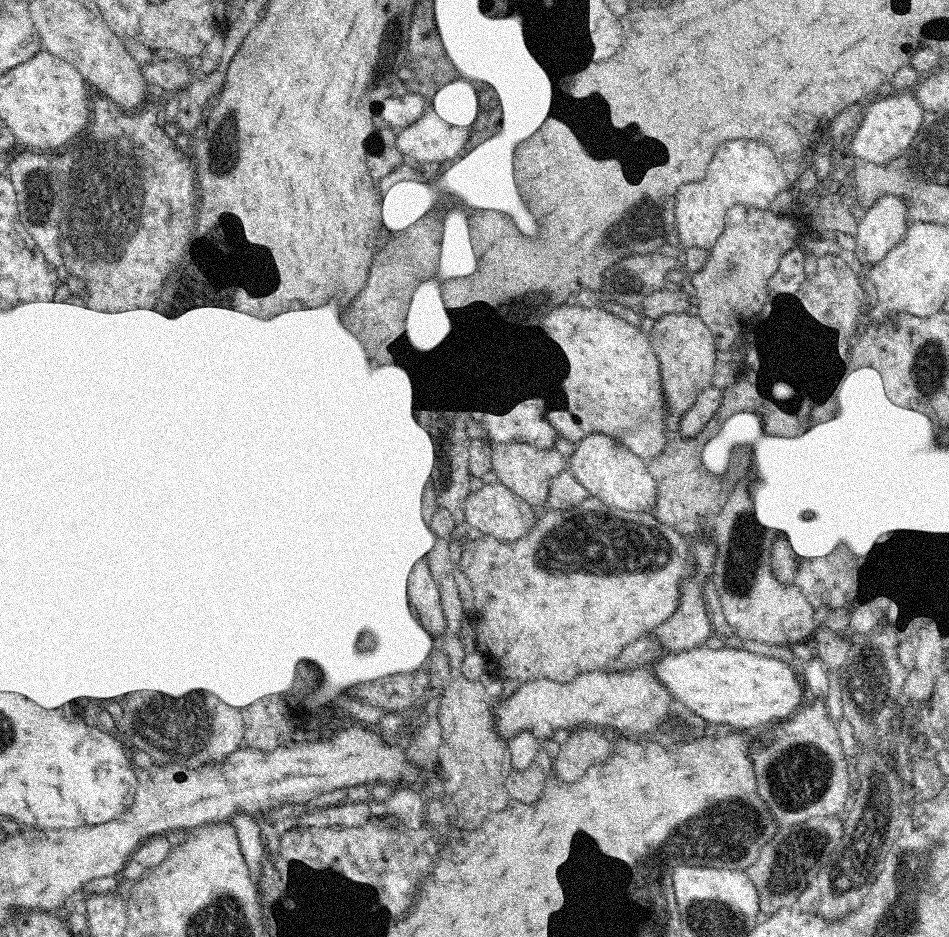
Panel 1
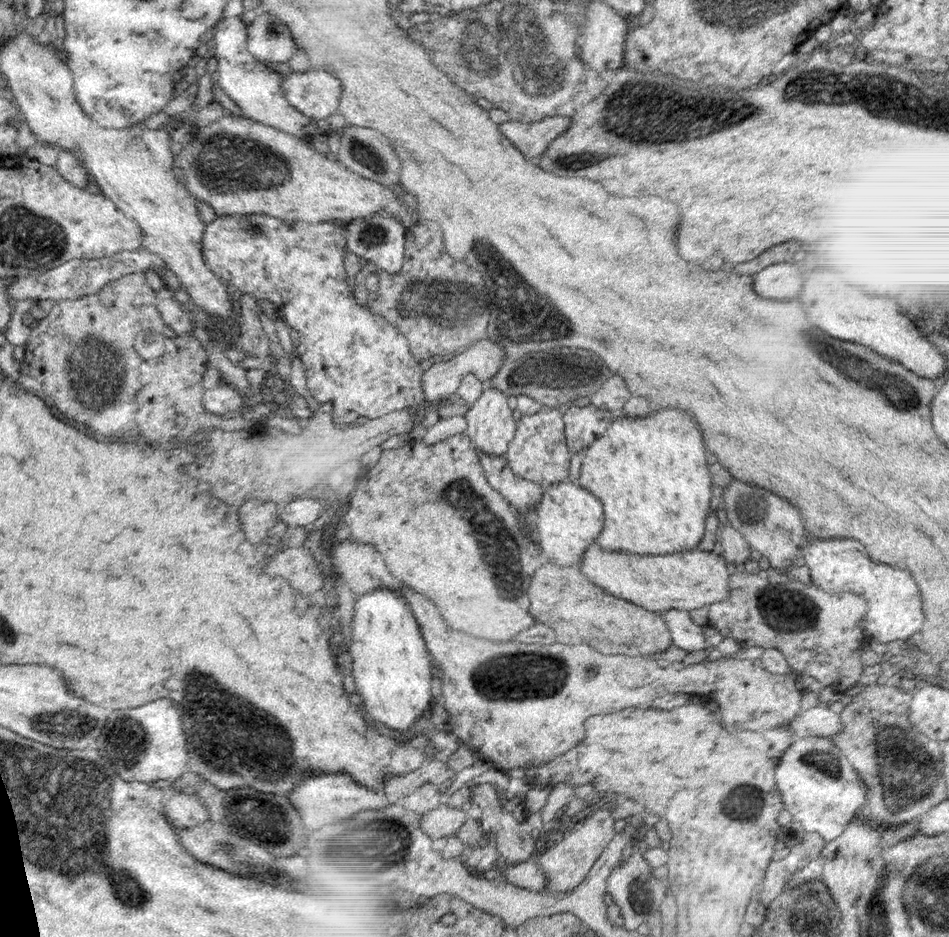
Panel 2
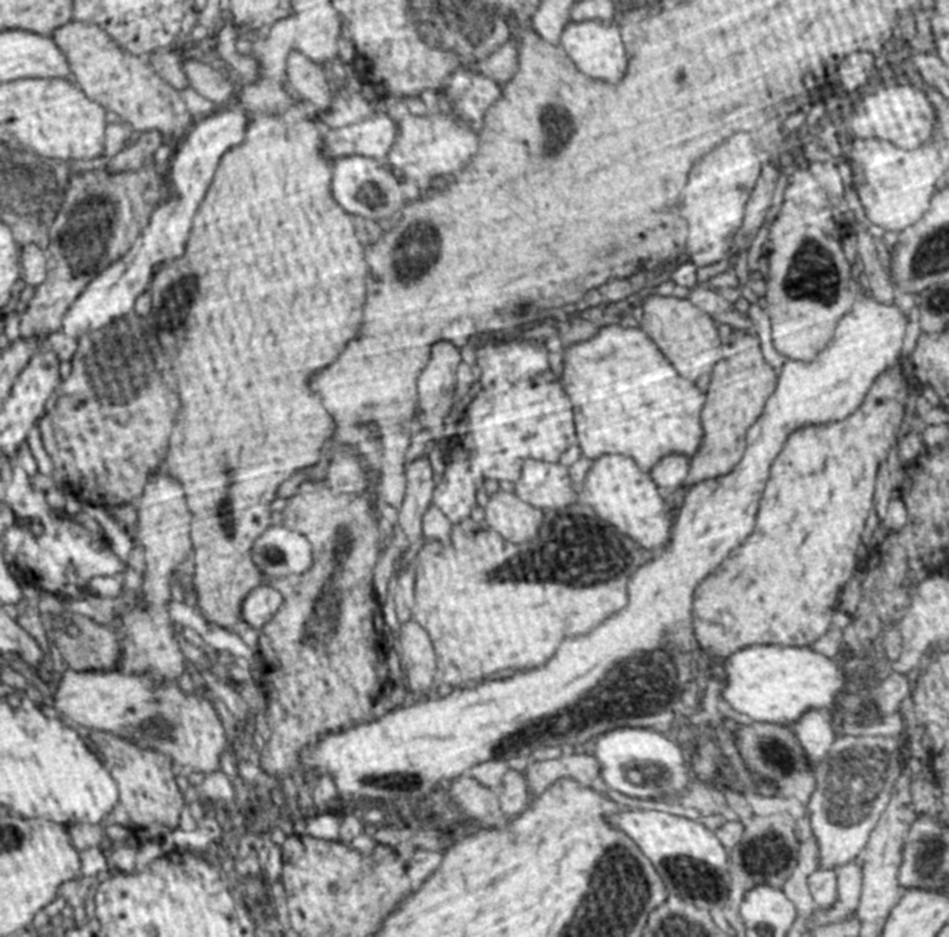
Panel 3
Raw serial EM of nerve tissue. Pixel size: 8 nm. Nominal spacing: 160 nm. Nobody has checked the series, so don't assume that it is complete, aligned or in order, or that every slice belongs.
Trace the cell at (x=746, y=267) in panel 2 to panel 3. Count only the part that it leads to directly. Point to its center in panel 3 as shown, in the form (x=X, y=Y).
(x=303, y=74)

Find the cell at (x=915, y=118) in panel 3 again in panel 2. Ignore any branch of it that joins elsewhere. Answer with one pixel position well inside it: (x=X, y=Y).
(x=945, y=716)

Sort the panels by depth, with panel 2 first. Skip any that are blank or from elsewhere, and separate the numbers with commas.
2, 1, 3

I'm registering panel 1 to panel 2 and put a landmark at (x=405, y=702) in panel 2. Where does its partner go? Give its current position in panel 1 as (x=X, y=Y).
(x=747, y=688)

